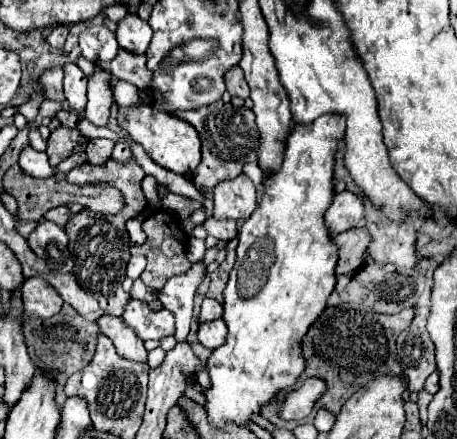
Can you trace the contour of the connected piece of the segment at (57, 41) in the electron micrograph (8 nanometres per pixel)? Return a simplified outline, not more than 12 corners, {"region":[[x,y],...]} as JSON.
{"region":[[54,26],[46,36],[50,46],[62,48],[68,36],[66,26]]}

